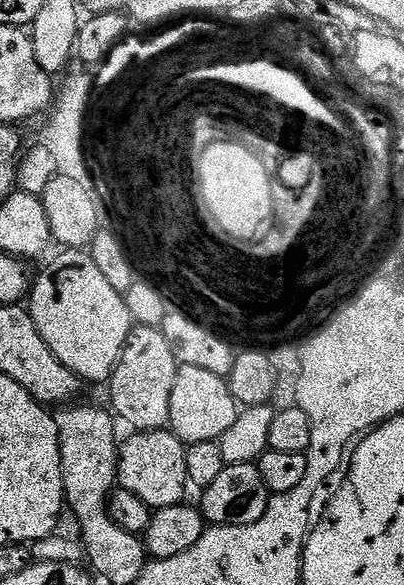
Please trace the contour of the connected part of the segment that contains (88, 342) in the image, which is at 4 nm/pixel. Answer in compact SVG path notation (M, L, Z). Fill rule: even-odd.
M68 249L60 255L40 276L35 276L30 287L30 314L42 341L52 351L54 357L66 369L75 373L81 381L89 379L92 383L107 384L112 377L112 370L120 359L122 349L126 345L129 335L132 333L132 314L128 308L125 296L114 291L113 286L106 281L101 270L94 265L89 252L84 249Z

